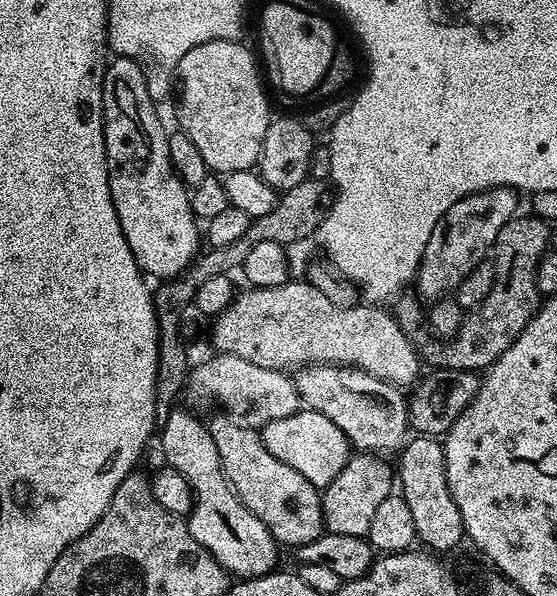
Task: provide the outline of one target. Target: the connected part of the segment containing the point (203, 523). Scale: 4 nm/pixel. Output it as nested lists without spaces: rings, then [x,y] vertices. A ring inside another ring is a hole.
[[[169,410],[165,414],[169,414],[165,419],[163,416],[158,439],[160,435],[160,451],[164,454],[163,462],[169,467],[178,469],[178,473],[182,473],[182,477],[186,477],[192,490],[192,512],[186,516],[186,522],[194,541],[198,541],[198,545],[205,547],[214,557],[216,564],[237,580],[257,579],[263,575],[269,575],[278,567],[276,538],[270,533],[270,529],[266,529],[266,525],[262,525],[262,521],[258,521],[258,517],[254,517],[254,513],[250,513],[250,509],[246,509],[246,505],[242,505],[242,501],[236,496],[228,479],[220,470],[218,448],[214,446],[214,437],[208,432],[208,423],[205,420],[195,419],[188,411],[176,410]]]

